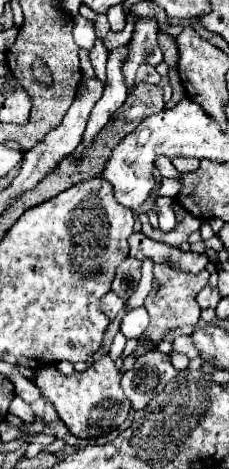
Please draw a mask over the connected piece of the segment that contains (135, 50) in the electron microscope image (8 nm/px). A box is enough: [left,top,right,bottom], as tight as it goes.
[124,16,164,90]

